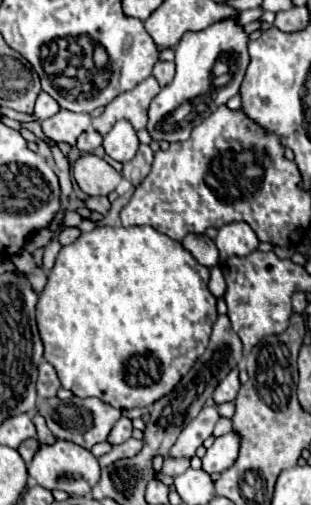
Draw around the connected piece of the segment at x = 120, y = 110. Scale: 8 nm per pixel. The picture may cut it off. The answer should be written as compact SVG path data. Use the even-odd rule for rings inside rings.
M154 76L146 78L134 90L128 90L128 92L116 96L110 104L106 104L104 112L100 116L92 118L94 130L100 132L102 136L106 136L112 130L112 126L120 120L128 120L134 126L134 130L146 128L148 106L158 92L160 92L160 86L158 86L156 78Z

